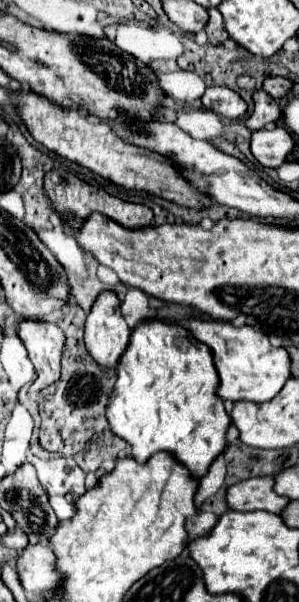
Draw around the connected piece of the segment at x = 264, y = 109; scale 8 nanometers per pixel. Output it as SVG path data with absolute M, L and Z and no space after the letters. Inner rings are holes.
M263 90L257 92L255 98L255 110L253 114L245 120L245 126L251 130L261 130L261 128L275 128L277 120L283 116L281 106L275 98L265 94Z

